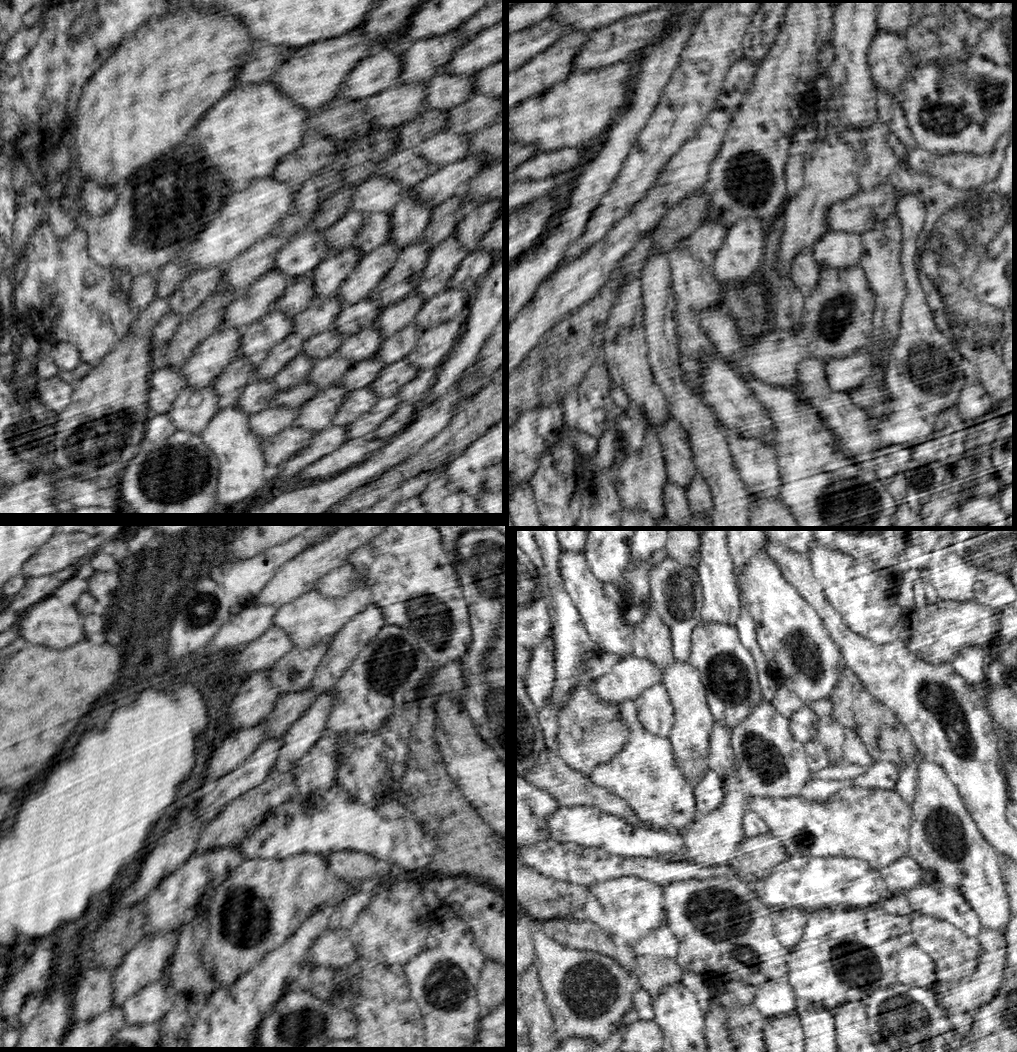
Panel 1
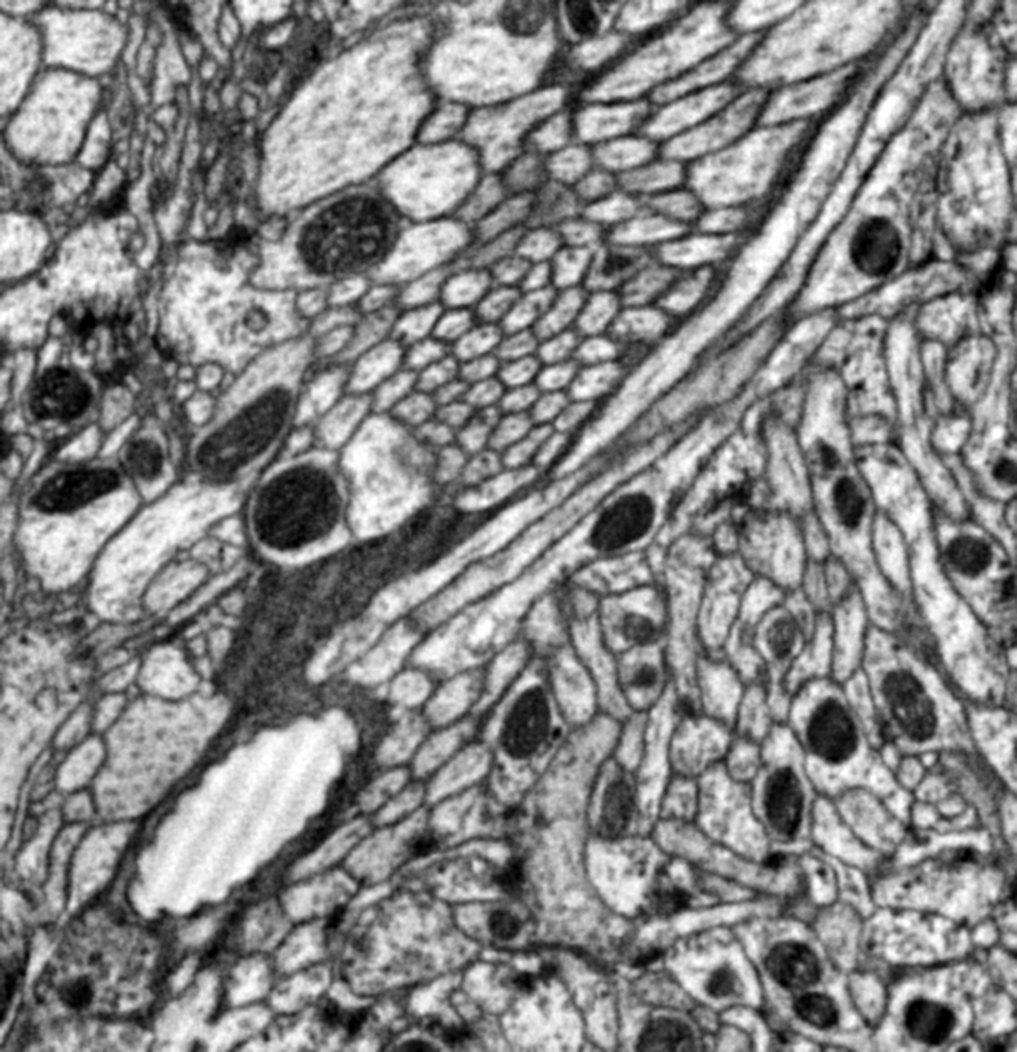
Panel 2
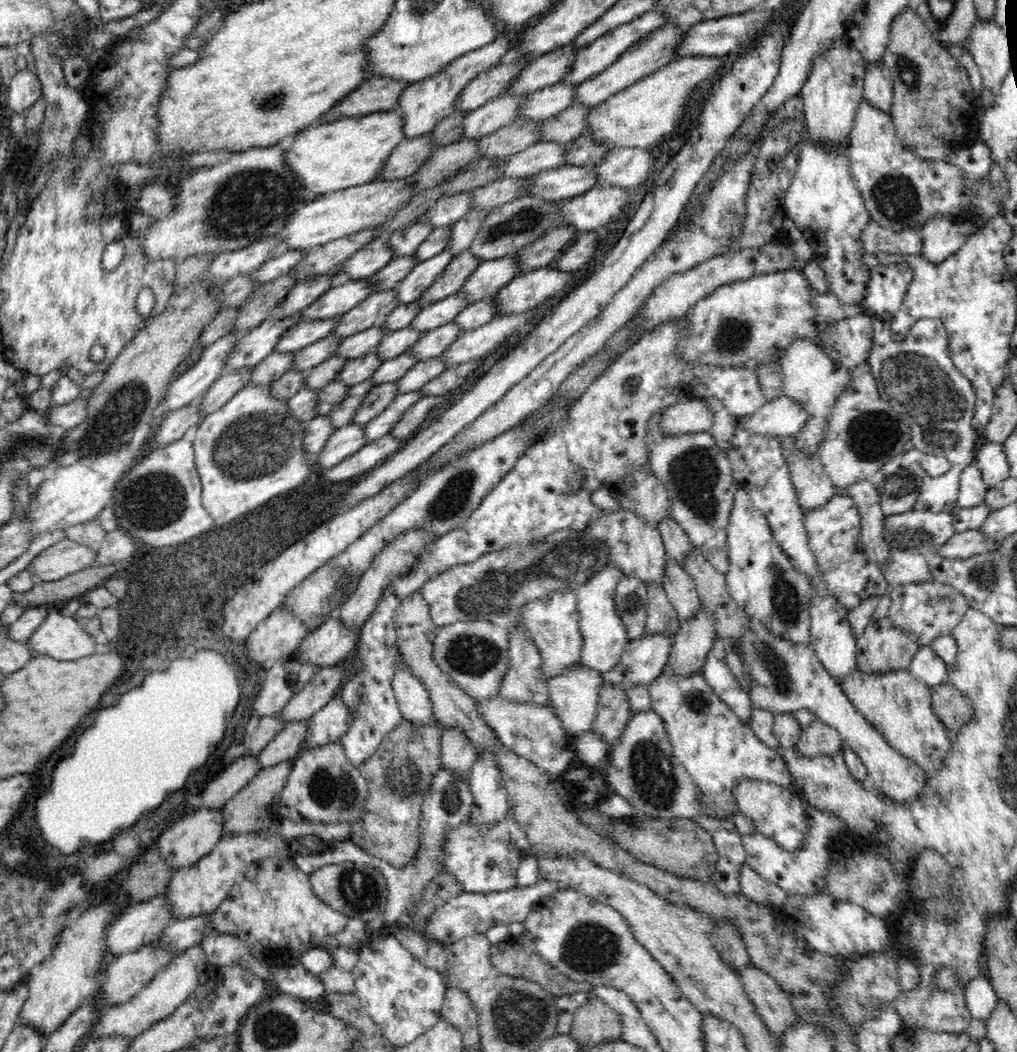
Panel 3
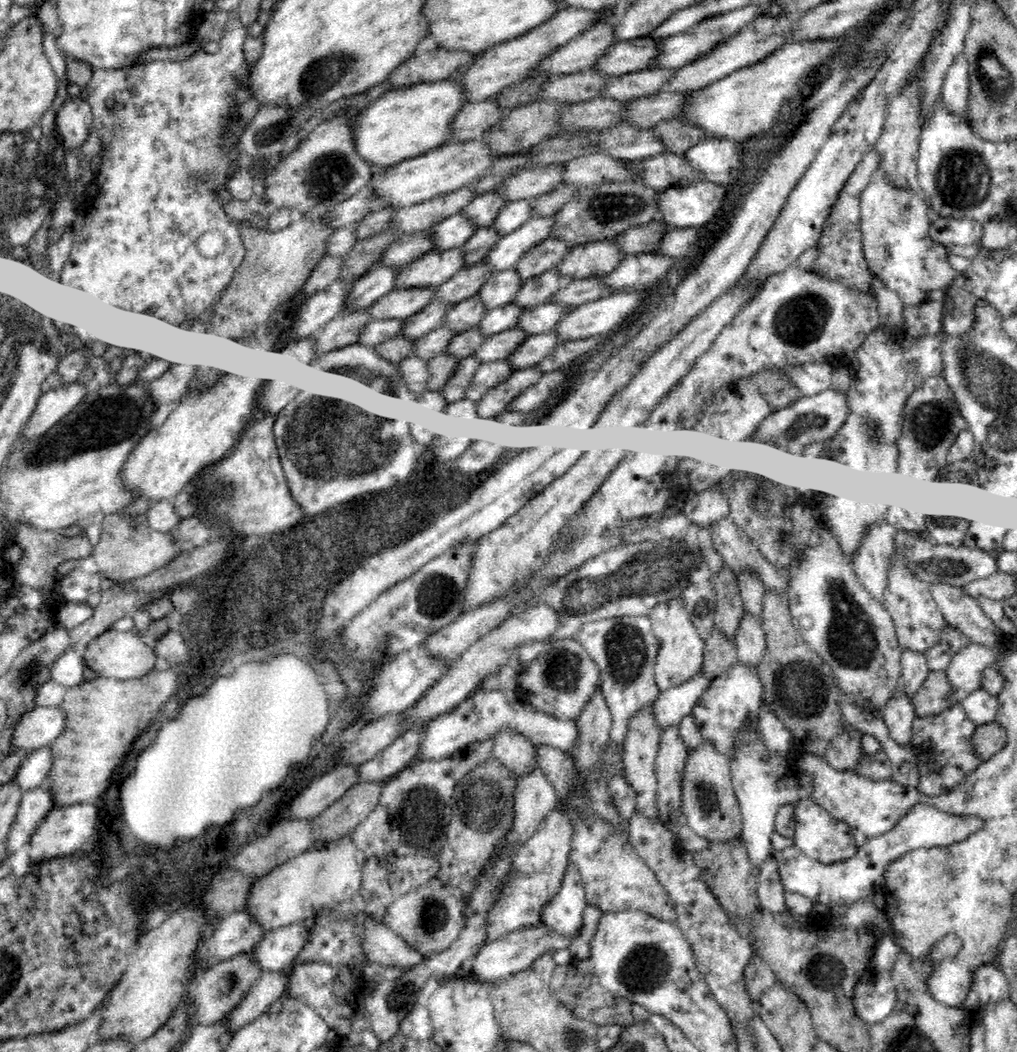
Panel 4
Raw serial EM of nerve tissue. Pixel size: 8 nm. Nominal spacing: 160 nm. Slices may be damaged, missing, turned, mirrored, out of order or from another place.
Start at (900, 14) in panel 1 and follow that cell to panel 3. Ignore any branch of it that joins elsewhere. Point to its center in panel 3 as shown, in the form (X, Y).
(878, 83)

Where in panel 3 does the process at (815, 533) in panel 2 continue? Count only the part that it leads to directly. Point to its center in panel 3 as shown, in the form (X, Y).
(678, 544)

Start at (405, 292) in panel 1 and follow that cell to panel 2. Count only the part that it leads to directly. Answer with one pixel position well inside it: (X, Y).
(572, 301)

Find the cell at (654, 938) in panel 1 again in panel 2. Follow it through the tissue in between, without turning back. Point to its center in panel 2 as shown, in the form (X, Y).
(751, 1021)

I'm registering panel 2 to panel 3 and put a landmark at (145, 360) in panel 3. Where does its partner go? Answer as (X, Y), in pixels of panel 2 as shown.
(305, 355)

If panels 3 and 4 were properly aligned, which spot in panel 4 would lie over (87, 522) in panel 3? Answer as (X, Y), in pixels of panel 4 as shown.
(140, 515)

